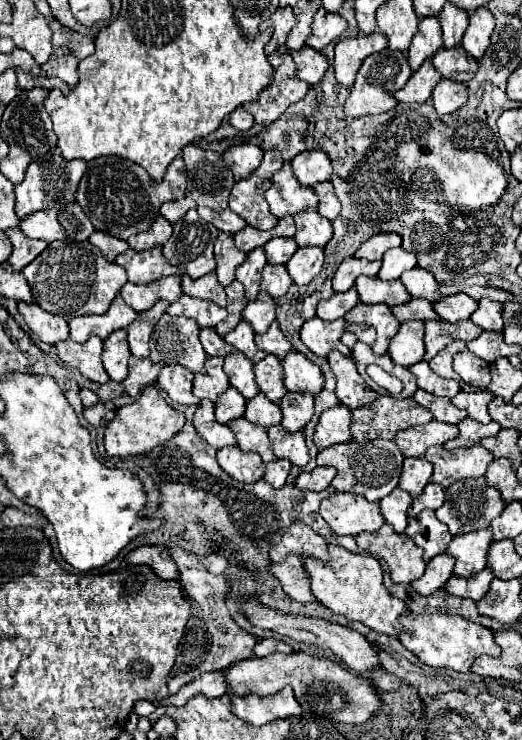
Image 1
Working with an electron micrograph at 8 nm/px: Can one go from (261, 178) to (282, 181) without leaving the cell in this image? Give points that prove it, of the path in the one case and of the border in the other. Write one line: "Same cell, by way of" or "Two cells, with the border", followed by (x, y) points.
Two cells, with the border (278, 219), (271, 214), (265, 194), (272, 186), (273, 176), (281, 169), (284, 161)

